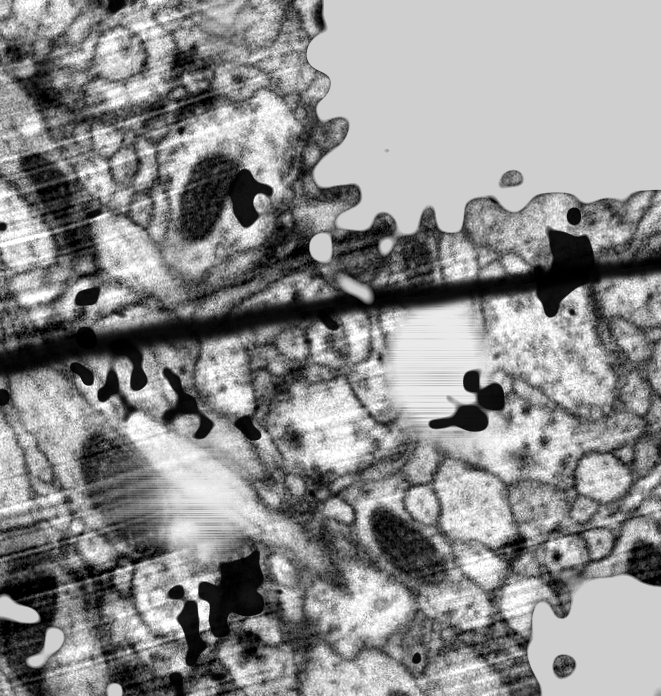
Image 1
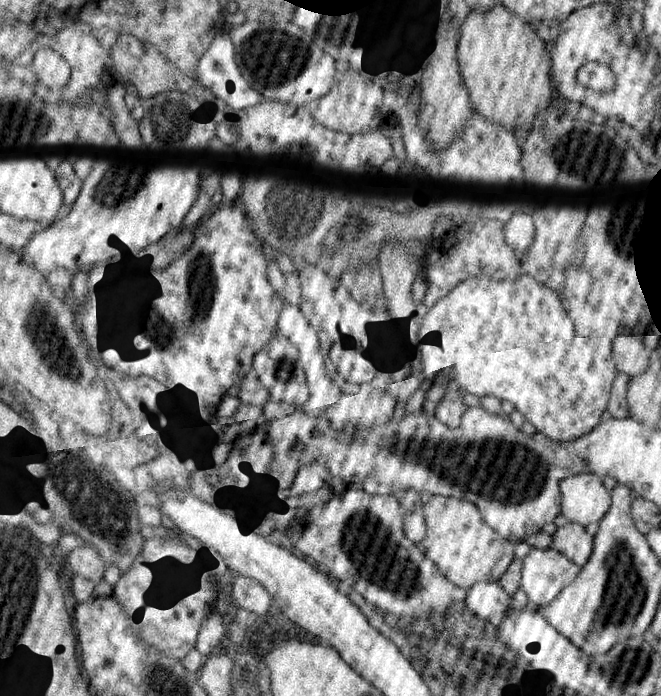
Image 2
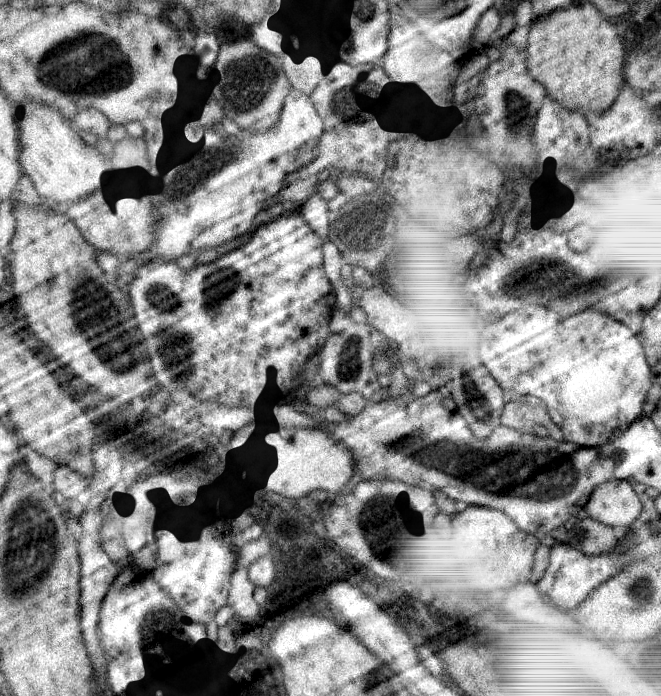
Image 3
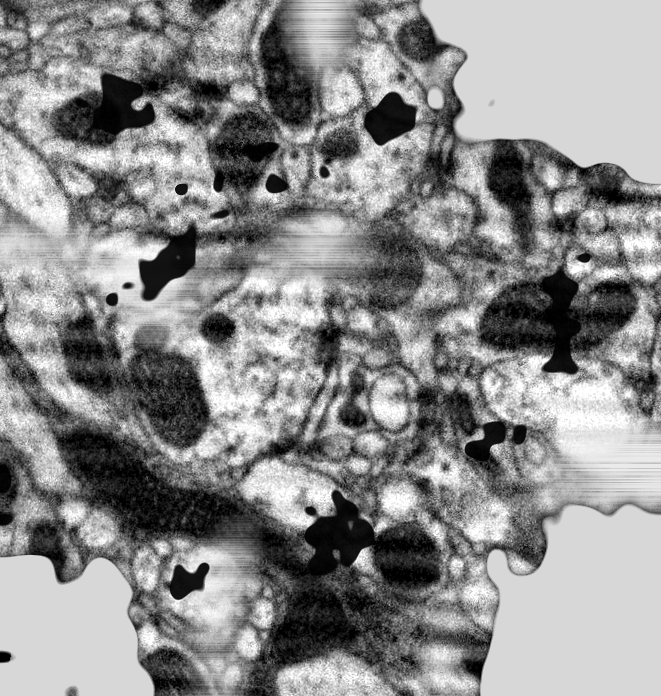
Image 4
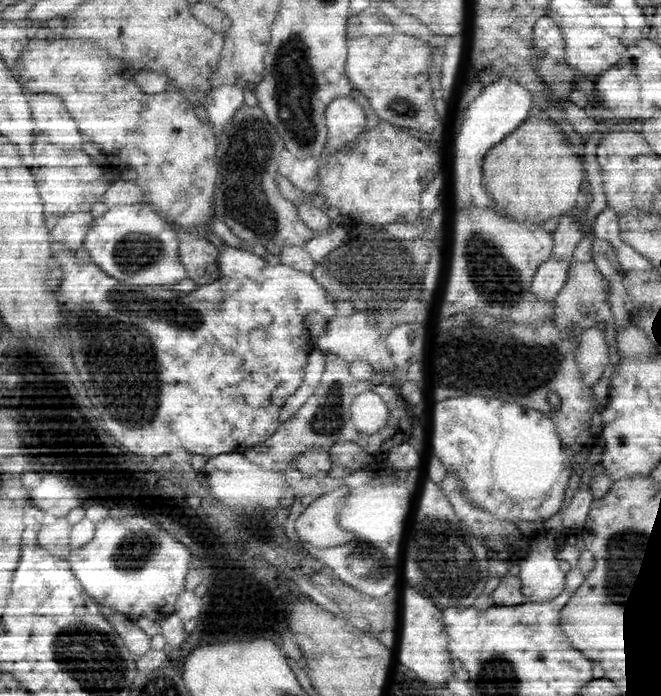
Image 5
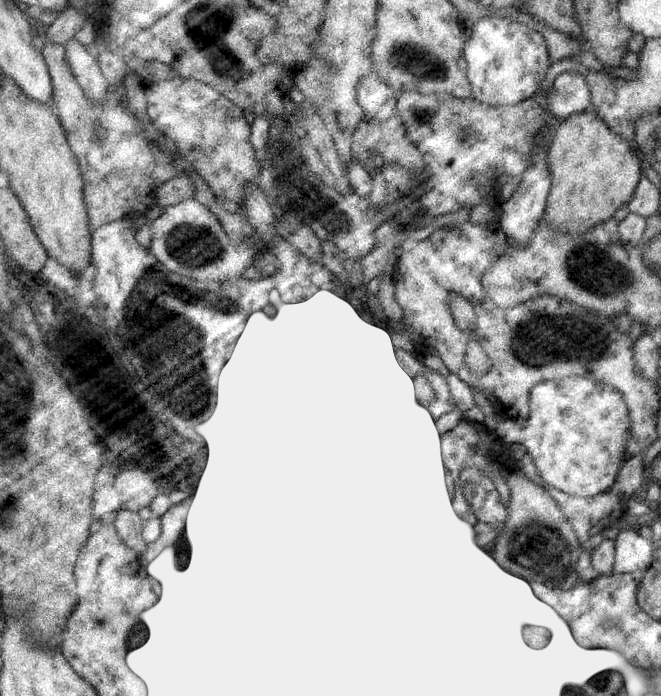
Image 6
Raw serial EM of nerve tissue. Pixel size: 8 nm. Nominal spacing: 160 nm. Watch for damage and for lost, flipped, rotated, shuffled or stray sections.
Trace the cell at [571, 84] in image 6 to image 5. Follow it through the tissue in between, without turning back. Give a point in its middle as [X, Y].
[502, 109]

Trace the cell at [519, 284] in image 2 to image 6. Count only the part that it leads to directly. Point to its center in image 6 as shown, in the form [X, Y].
[579, 429]

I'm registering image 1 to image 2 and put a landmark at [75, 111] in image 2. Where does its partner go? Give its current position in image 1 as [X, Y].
[146, 86]

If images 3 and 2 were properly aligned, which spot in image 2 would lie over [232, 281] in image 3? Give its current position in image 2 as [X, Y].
[171, 275]

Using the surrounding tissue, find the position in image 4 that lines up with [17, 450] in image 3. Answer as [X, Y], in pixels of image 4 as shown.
[23, 512]

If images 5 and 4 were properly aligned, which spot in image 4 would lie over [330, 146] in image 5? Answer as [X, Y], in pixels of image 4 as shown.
[326, 139]

